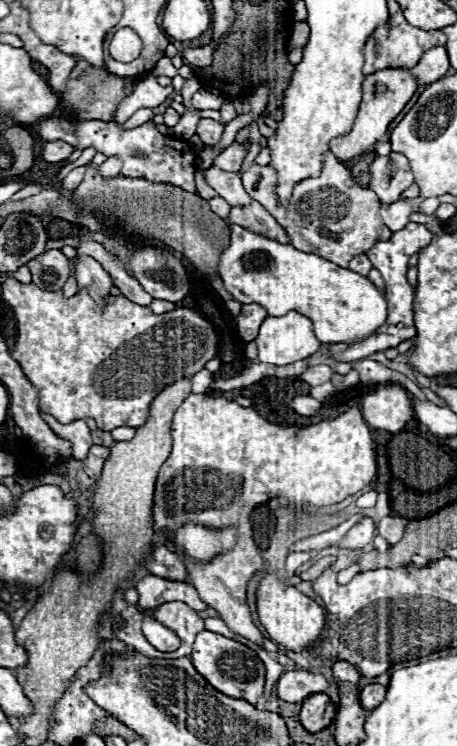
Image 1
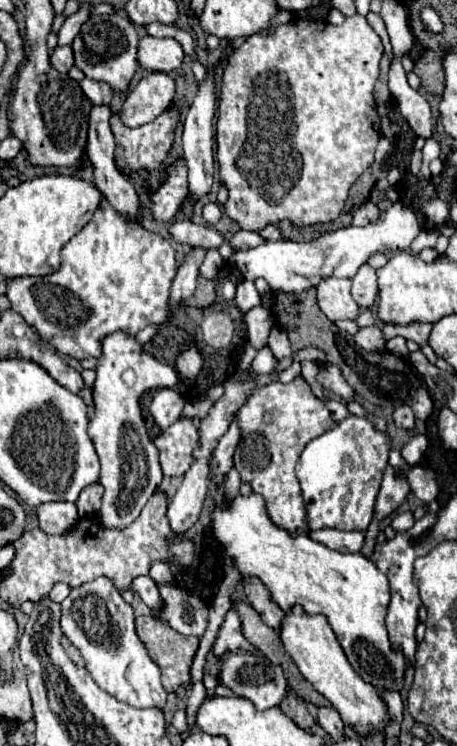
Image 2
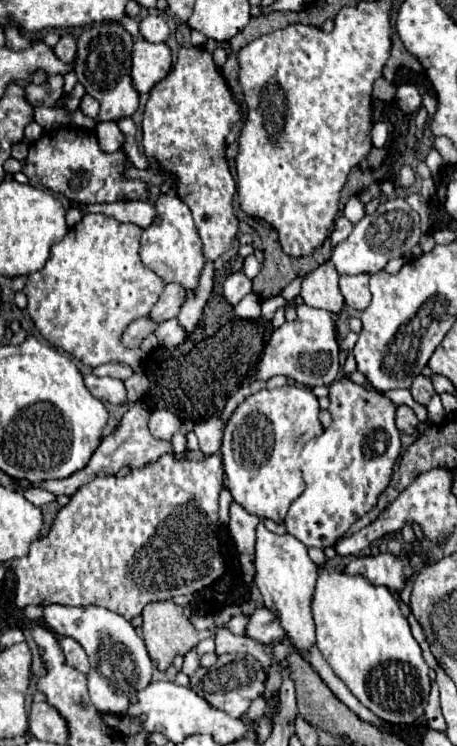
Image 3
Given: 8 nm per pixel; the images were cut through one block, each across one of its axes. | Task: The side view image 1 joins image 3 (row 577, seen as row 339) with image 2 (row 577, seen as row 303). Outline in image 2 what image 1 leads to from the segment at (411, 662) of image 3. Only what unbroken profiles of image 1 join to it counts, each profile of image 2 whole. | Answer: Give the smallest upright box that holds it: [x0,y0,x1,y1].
[210,492,406,688]

